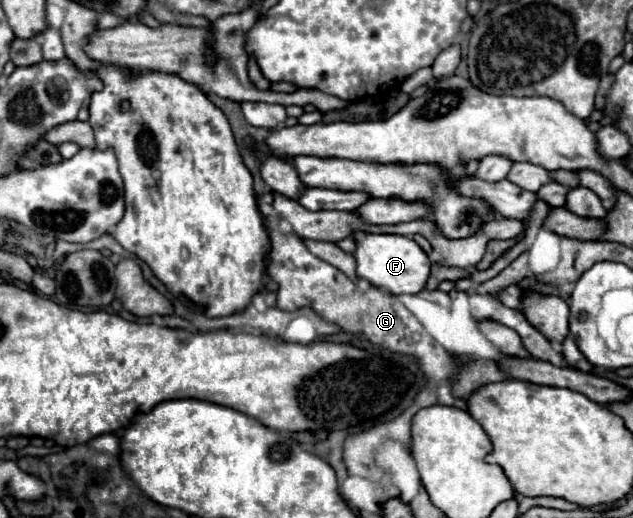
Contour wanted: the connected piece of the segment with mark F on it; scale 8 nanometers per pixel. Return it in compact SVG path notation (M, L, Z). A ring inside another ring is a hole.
M355 233L355 241L357 241L357 249L355 249L357 275L361 279L367 279L369 283L373 283L379 289L387 289L393 295L423 291L423 287L429 279L431 261L413 239L407 239L403 235Z

